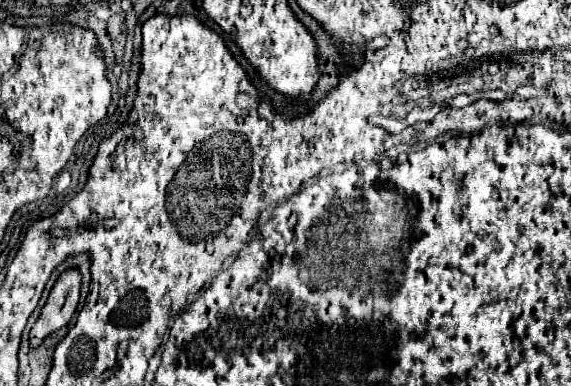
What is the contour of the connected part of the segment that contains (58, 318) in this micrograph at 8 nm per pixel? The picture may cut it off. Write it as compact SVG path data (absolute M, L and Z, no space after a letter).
M66 269L58 277L38 321L30 331L32 347L38 347L52 331L64 327L72 319L80 299L80 283L82 283L82 277L78 269Z

